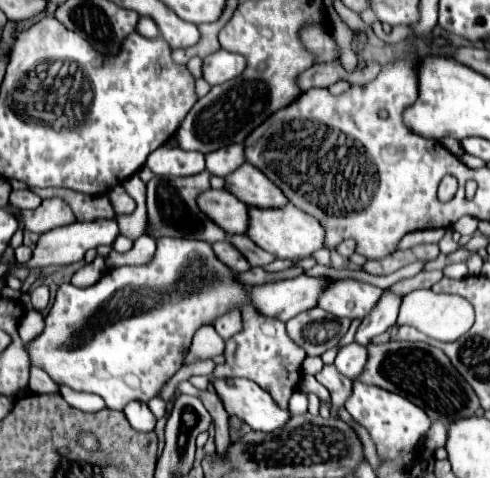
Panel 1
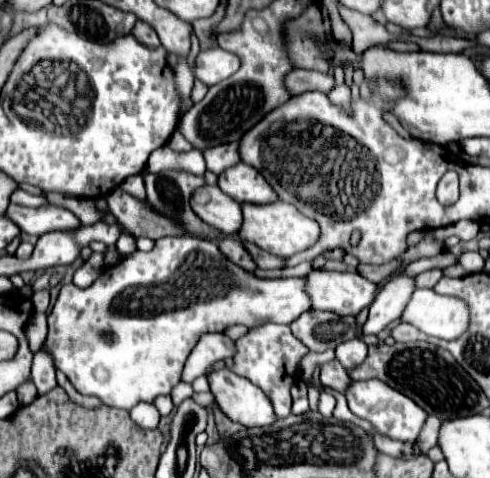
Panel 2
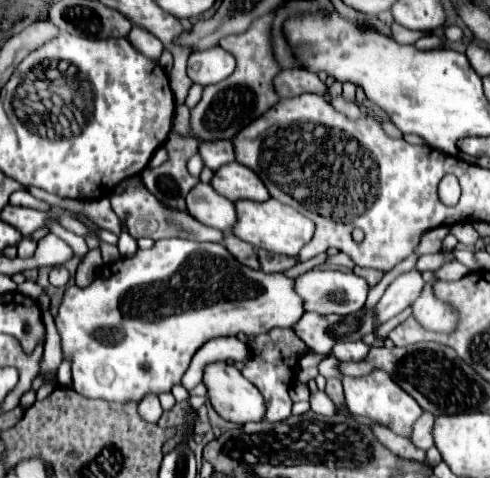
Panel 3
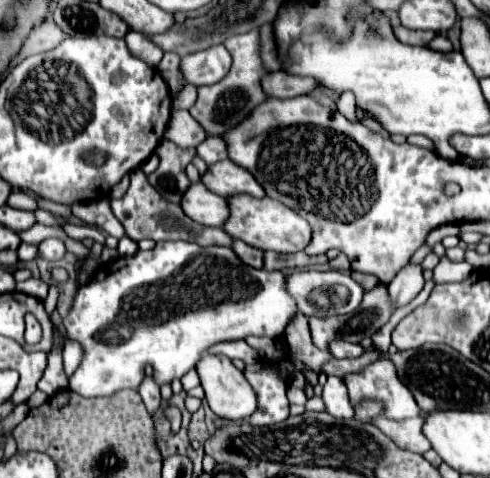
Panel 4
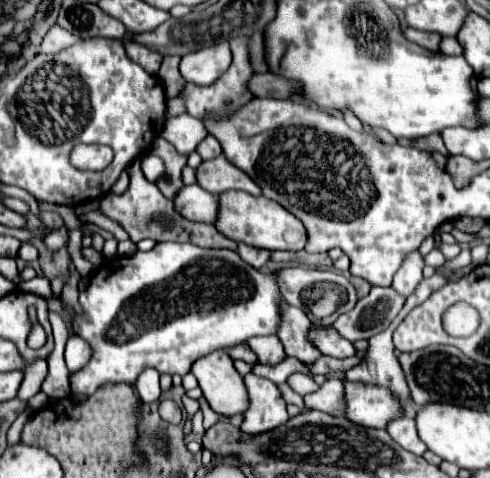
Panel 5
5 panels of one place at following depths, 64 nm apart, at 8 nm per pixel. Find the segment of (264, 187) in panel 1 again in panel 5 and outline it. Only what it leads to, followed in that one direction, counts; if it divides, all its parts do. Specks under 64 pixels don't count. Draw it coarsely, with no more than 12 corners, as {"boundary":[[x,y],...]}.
{"boundary":[[224,156],[196,168],[198,186],[212,194],[262,194],[254,180]]}

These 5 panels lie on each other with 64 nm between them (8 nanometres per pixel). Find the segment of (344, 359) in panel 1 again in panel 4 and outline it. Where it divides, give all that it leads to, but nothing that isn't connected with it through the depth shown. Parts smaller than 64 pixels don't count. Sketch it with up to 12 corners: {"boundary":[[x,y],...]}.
{"boundary":[[332,340],[328,352],[334,358],[358,358],[360,344]]}

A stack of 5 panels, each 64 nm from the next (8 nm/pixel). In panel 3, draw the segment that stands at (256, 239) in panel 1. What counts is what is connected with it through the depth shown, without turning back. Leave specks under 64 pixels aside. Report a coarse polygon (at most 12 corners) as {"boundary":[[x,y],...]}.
{"boundary":[[274,198],[236,200],[232,234],[296,256],[314,224]]}

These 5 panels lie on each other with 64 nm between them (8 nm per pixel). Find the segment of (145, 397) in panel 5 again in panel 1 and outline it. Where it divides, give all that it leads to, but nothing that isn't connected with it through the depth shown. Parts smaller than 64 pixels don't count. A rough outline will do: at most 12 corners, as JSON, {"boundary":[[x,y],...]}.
{"boundary":[[130,402],[124,408],[136,430],[150,432],[156,416],[144,402]]}

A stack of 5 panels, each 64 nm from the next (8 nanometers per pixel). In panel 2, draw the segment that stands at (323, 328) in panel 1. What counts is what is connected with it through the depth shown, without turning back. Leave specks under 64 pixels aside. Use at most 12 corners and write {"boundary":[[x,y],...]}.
{"boundary":[[308,310],[290,324],[312,352],[358,336],[356,318]]}

